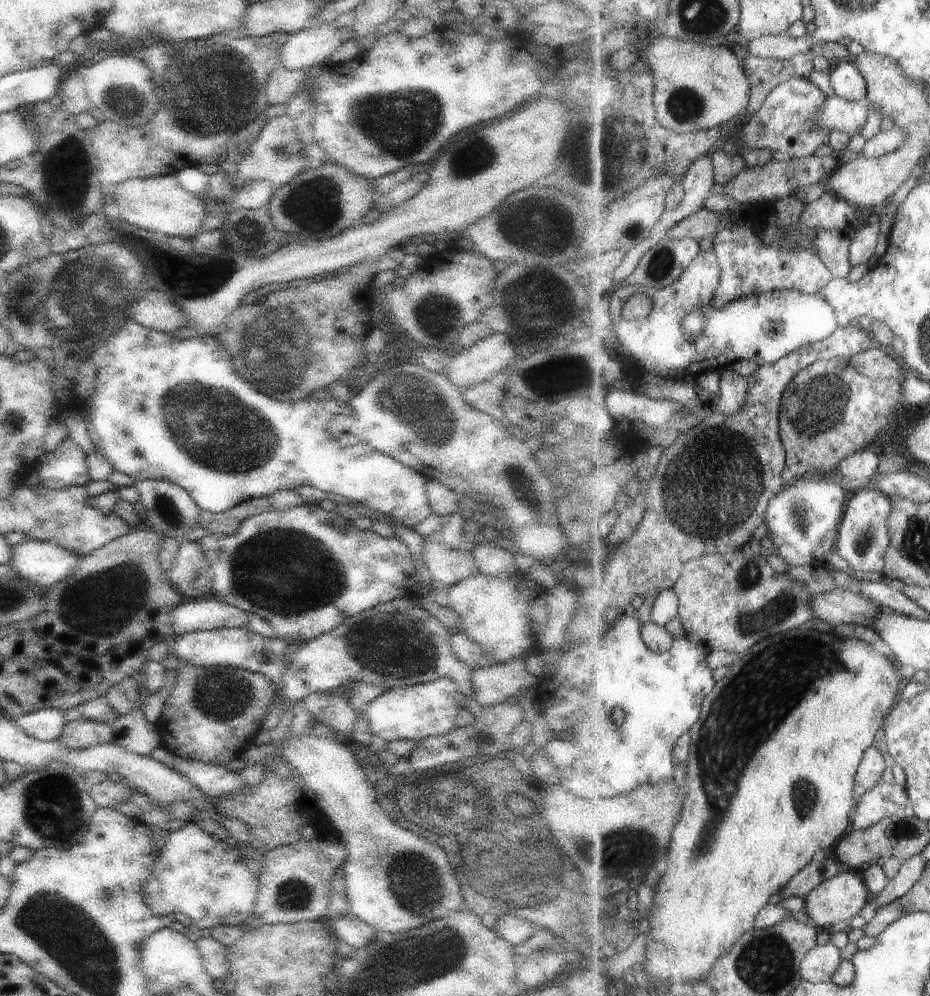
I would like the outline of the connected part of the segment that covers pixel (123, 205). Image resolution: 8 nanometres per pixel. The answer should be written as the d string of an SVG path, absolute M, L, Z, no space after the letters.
M174 173L148 177L145 179L128 179L119 184L115 190L113 211L130 224L170 236L192 240L201 228L207 216L204 211L205 201L180 184Z

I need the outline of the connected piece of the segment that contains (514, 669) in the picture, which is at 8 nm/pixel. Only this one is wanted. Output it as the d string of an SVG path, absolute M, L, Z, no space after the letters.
M526 656L507 663L473 669L474 698L483 706L496 706L513 700L518 691L536 688L540 678L526 670Z

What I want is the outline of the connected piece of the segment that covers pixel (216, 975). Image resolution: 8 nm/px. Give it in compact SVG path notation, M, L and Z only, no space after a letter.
M201 937L195 943L206 972L214 980L224 980L230 974L227 946L214 937Z

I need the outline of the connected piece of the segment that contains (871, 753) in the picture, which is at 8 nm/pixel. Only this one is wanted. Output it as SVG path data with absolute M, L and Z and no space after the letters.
M873 746L865 754L865 759L862 761L860 772L858 773L856 797L857 802L871 790L874 790L878 784L882 783L882 776L886 772L888 764L884 754Z

